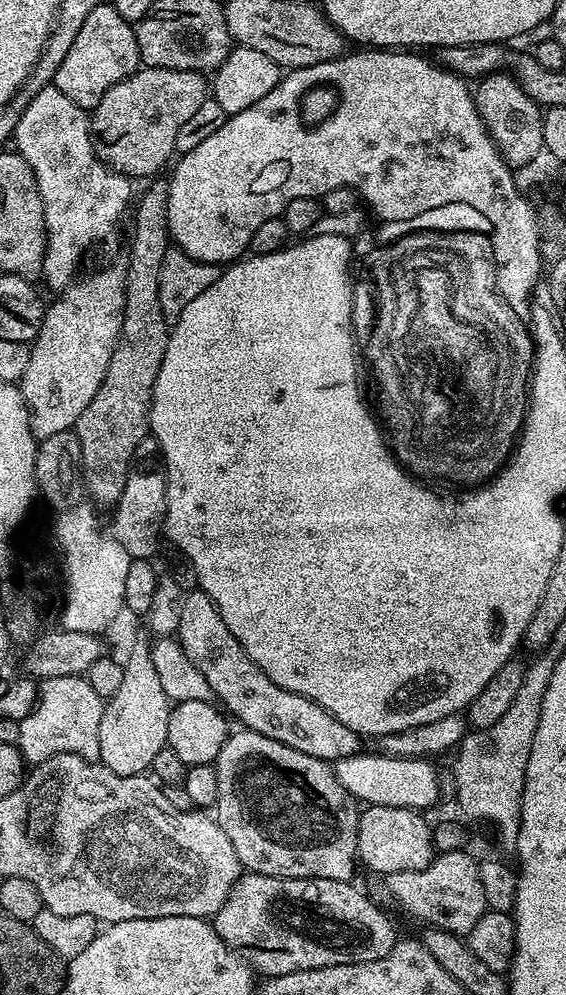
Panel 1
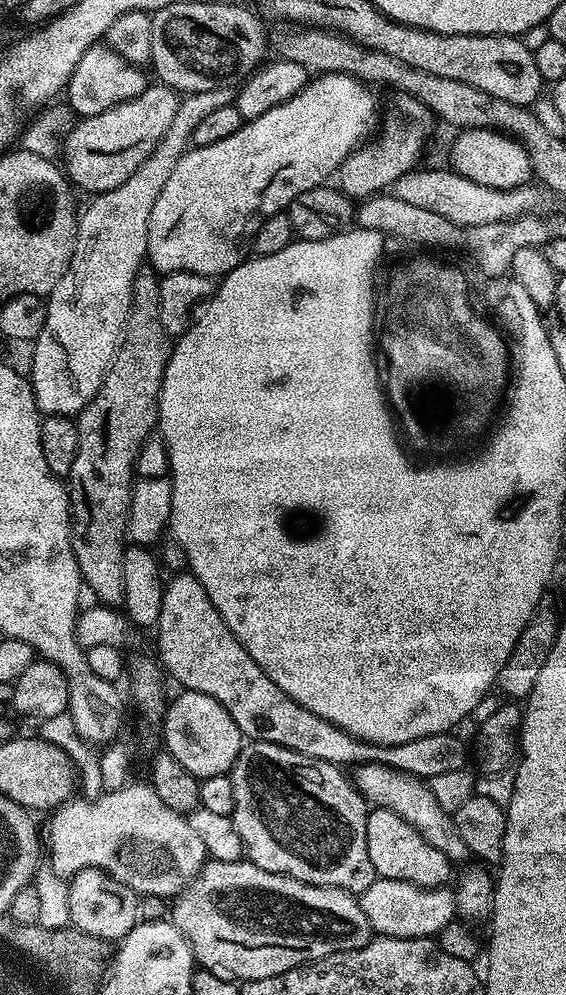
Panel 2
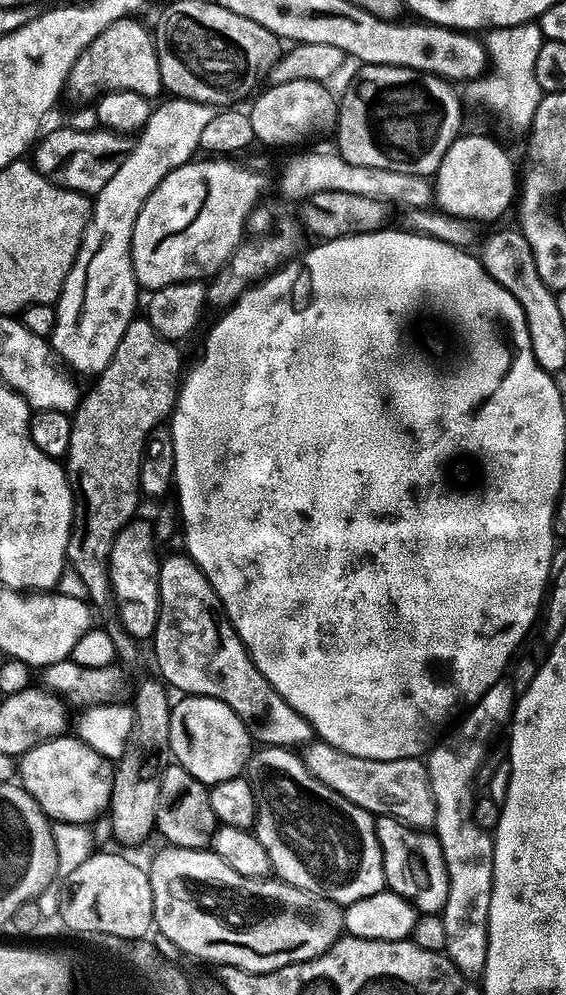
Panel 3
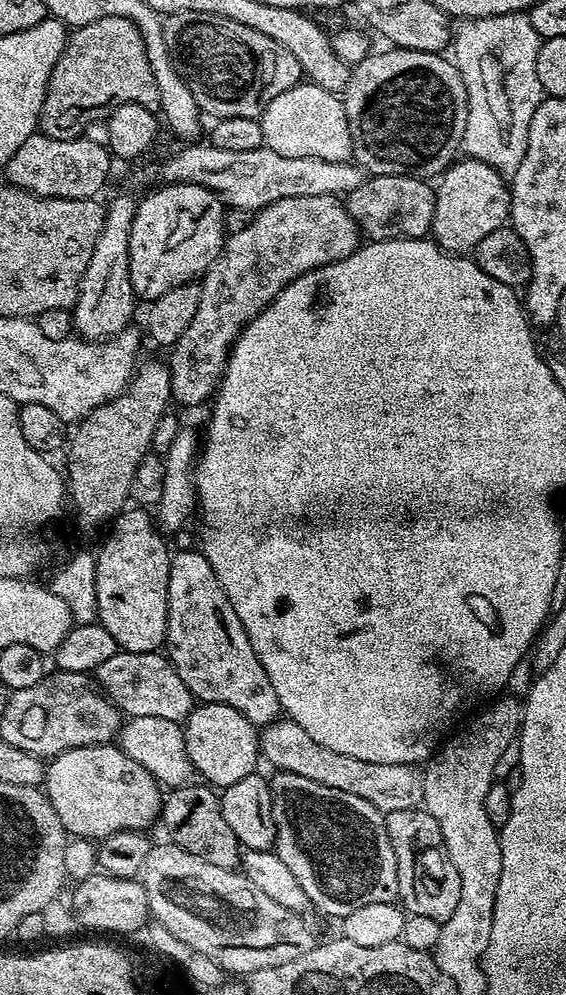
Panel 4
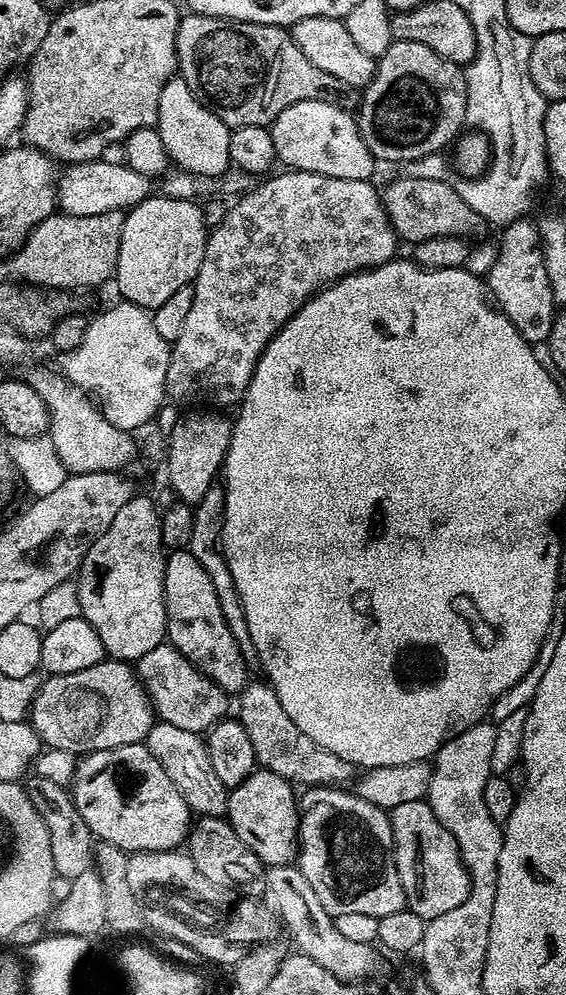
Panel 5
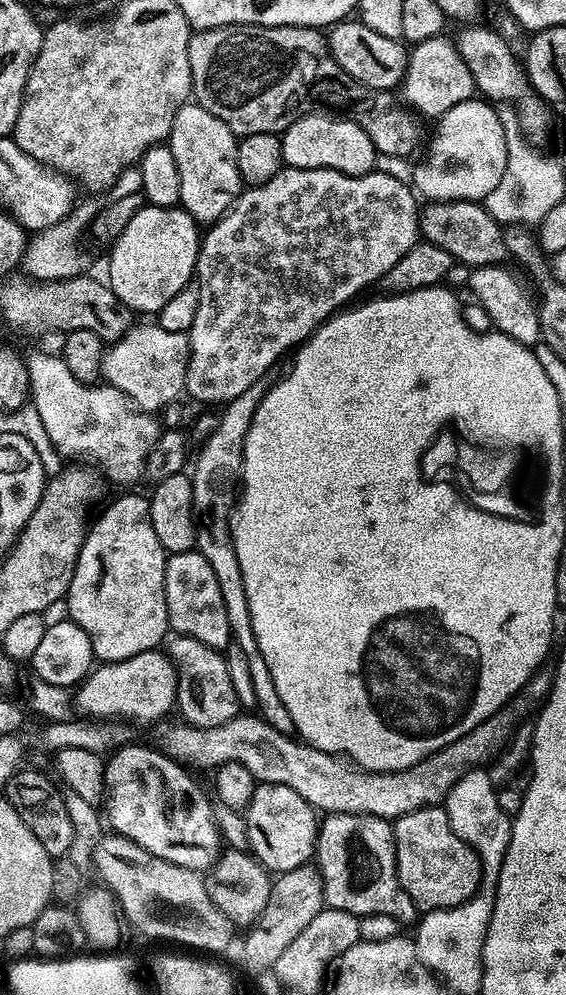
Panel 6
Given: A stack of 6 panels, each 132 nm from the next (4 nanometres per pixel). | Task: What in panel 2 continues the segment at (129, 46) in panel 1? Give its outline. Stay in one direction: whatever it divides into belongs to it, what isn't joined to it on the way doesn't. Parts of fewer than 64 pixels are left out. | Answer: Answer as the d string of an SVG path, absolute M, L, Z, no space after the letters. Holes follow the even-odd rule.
M107 43L91 44L86 54L78 58L78 66L74 66L68 80L66 104L80 118L102 114L102 110L110 110L110 106L138 98L138 94L150 87L150 80L144 77L144 71L143 67L132 64Z

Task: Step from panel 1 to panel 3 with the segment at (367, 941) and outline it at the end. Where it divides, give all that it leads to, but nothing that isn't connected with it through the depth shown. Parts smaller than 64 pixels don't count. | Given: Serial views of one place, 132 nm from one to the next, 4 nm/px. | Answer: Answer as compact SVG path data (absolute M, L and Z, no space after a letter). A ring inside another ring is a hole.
M171 846L158 853L152 860L152 868L147 869L150 878L150 890L154 898L154 910L152 911L152 919L155 927L160 928L160 932L177 948L180 952L185 952L188 956L193 956L196 960L209 960L212 966L225 964L226 966L234 966L241 968L243 972L273 972L282 966L290 966L298 962L306 962L313 960L322 955L326 950L330 950L334 946L334 942L338 942L340 937L345 935L344 928L344 908L339 904L335 904L332 900L327 900L321 896L310 894L301 888L295 888L292 884L287 884L279 878L265 878L262 876L247 876L246 874L238 874L234 870L230 870L230 866L226 866L226 862L222 862L222 858L218 858L218 854L208 848L174 848Z

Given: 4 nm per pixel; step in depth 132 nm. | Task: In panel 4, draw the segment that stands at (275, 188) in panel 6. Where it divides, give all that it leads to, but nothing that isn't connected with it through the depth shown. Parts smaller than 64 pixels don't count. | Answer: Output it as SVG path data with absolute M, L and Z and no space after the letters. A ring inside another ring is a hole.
M310 194L306 198L282 198L259 209L249 220L252 221L245 228L238 229L233 236L231 233L225 239L223 248L216 255L216 261L199 281L202 298L198 298L198 310L194 313L190 326L186 326L186 334L182 334L182 338L171 345L172 360L169 359L167 365L172 399L177 405L185 404L188 408L195 404L207 405L210 397L220 387L228 355L232 353L232 346L244 327L268 309L287 284L302 274L354 254L362 244L362 233L348 212L345 201L339 196Z

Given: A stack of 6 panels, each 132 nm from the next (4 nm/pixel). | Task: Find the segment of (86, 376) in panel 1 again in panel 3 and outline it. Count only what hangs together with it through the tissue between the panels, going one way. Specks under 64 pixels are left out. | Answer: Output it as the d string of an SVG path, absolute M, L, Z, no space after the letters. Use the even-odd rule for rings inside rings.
M168 98L165 104L157 103L139 133L140 141L137 139L133 143L131 152L122 162L122 166L118 166L114 178L110 178L110 182L106 182L106 186L102 186L102 190L95 193L92 200L92 217L88 220L76 261L62 286L60 299L54 305L56 325L50 337L51 351L53 348L74 371L95 378L102 370L106 370L110 358L114 358L114 350L118 350L118 342L122 342L122 334L126 334L126 326L130 326L130 322L137 315L138 285L132 261L134 222L138 222L138 214L146 198L154 194L158 182L162 182L166 174L170 174L178 166L189 163L197 155L202 130L213 120L217 110L217 105L214 104L179 98Z

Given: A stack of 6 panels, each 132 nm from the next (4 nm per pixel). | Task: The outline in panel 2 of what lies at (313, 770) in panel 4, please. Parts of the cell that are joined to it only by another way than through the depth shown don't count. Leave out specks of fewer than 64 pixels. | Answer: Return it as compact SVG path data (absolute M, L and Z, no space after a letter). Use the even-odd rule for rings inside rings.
M365 764L362 772L364 772L362 795L369 805L386 808L405 818L426 838L426 842L442 850L454 866L460 866L473 859L472 852L460 840L455 830L453 817L441 808L430 788L419 777L407 775L394 767L381 764Z

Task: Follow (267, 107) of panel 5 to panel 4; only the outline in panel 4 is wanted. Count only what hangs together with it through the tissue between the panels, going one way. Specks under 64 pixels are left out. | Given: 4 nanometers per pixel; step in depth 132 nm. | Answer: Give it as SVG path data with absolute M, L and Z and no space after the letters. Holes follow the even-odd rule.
M174 12L163 21L163 28L166 46L169 47L175 68L197 100L201 113L209 112L216 120L259 118L263 116L265 106L274 98L278 98L278 94L301 83L302 73L298 58L294 58L294 54L290 54L286 46L274 42L274 38L266 38L266 34L258 34L258 30L242 26L242 22L234 22L230 18L214 14Z

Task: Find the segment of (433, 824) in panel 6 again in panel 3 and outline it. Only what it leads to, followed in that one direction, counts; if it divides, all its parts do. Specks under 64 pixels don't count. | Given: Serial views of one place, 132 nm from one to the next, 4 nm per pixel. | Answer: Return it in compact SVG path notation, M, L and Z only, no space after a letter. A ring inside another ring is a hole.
M378 816L376 837L384 863L384 882L391 891L408 900L420 914L440 914L448 897L448 871L442 846L431 831L413 828L392 816Z

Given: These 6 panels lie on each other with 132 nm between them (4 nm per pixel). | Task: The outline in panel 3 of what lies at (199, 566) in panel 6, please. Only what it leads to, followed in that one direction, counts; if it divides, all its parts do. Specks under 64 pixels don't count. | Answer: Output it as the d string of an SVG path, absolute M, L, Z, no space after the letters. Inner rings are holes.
M186 554L180 556L163 557L160 560L160 573L158 574L158 594L160 595L160 609L156 619L156 629L150 638L152 652L156 655L156 668L159 679L165 685L177 688L177 693L189 696L209 696L218 698L218 702L226 702L234 714L238 714L248 724L248 732L253 741L260 746L271 746L273 748L295 749L295 744L304 746L313 739L314 733L311 726L280 697L278 690L270 686L270 682L254 666L246 646L238 638L234 626L228 620L228 615L224 613L222 602L218 594L214 594L214 586L202 574L194 561Z

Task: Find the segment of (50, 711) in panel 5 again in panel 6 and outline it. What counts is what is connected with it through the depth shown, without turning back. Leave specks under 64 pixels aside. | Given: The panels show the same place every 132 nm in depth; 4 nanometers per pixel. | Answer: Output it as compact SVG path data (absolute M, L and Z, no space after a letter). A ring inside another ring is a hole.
M153 650L134 654L129 660L113 660L93 667L80 681L74 692L74 708L89 721L117 722L116 720L160 720L176 703L176 668L163 651Z

